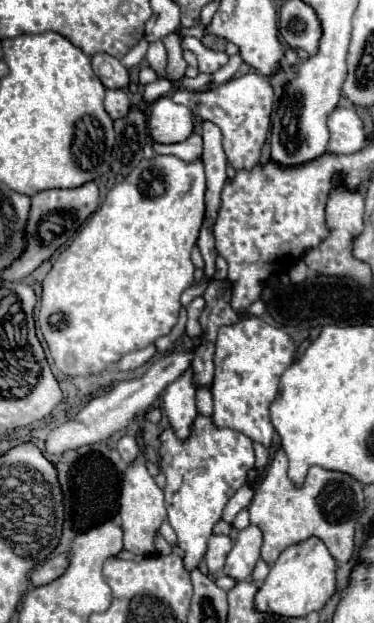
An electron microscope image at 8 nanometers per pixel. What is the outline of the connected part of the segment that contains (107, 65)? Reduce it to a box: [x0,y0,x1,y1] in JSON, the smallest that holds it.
[92,54,130,88]

